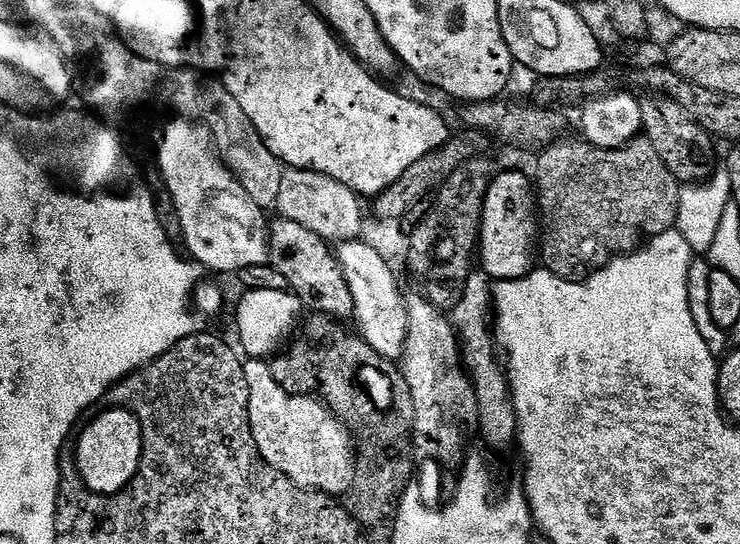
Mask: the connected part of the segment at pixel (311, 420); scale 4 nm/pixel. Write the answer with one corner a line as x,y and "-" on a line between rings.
249,359
244,365
244,373
250,390
250,430
260,457
274,470
286,474
286,478
310,492
322,492
333,498
351,492
356,473
356,448
354,437
343,421
316,396
287,393
274,380
265,361

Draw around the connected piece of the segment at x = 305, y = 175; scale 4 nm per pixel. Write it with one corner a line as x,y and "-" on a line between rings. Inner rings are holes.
288,168
282,174
282,190
278,190
275,211
283,219
298,222
298,226
306,226
306,230
314,230
314,234
318,234
323,240
339,246
348,240
361,239
362,233
356,228
356,224
358,218
366,216
354,216
354,202
362,202
361,197
351,192
342,182
323,176
320,172
307,172
305,168

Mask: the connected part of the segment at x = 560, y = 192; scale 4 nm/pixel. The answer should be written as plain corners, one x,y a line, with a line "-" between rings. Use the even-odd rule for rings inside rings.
637,138
626,145
625,148
596,148
593,144
585,142
583,139
568,140
561,139
559,142
551,144
543,149
536,160
536,176
534,175
534,191
538,197
538,224
542,231
538,236
538,252
544,255
543,267
556,276
561,276
563,280
574,280
583,282
595,272
601,272
604,267
617,260
619,256
628,256
631,252
638,252
649,240
658,238
664,232
673,231
677,227
676,220
679,218
679,198
681,182
676,180
670,170
666,170
666,162
658,158
658,150
647,138

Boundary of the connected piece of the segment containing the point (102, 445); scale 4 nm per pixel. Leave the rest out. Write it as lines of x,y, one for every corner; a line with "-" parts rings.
109,409
89,423
77,444
77,468
89,491
112,496
122,491
140,468
142,442
141,423
128,409

